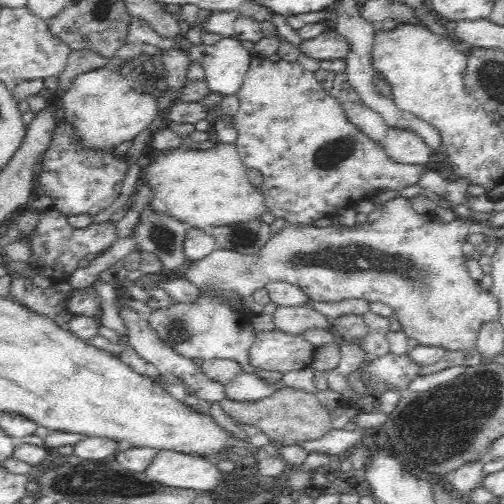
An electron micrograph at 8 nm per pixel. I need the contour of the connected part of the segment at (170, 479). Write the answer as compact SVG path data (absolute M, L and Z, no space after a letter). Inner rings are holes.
M157 451L144 475L164 487L192 489L198 492L218 490L225 480L218 466L199 456L185 456L174 451Z

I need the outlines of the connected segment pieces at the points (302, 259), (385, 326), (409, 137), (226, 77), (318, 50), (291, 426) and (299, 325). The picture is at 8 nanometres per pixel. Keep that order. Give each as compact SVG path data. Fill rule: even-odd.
M402 195L389 199L383 205L380 218L372 224L362 223L362 230L346 230L346 225L338 222L325 227L285 222L284 228L272 234L260 250L242 254L218 248L208 256L185 265L181 277L200 289L198 298L192 298L190 302L171 301L168 306L152 310L146 321L164 344L184 358L199 362L226 358L239 363L244 372L270 376L270 372L262 372L249 364L249 350L257 334L252 325L238 322L238 310L244 308L242 304L247 304L253 294L267 284L287 282L300 287L314 302L328 304L350 298L369 303L383 302L393 308L393 315L400 321L406 336L416 338L420 345L441 346L448 351L472 350L476 346L480 324L498 319L500 307L496 297L488 290L487 282L474 281L468 275L462 250L469 235L468 227L468 222L464 222L460 214L449 223L443 223L432 215L419 215L412 208L409 198Z
M369 310L363 314L368 332L359 341L358 347L368 355L368 358L382 356L390 352L388 333L390 332L390 317L385 317Z
M389 128L380 145L388 158L396 162L418 166L431 163L431 152L426 143L407 130Z
M224 36L212 45L185 43L189 60L202 64L205 81L212 92L235 95L242 86L252 59L241 41L235 36Z
M334 28L325 30L322 34L318 34L316 38L302 40L298 48L302 55L319 62L345 60L350 51L346 39L340 36Z
M294 388L276 389L271 396L257 402L235 402L224 398L220 405L234 421L260 429L277 446L301 446L303 442L318 440L333 430L330 411L318 402L314 394Z
M277 306L272 312L275 329L289 334L302 335L314 329L330 329L331 321L310 307Z

